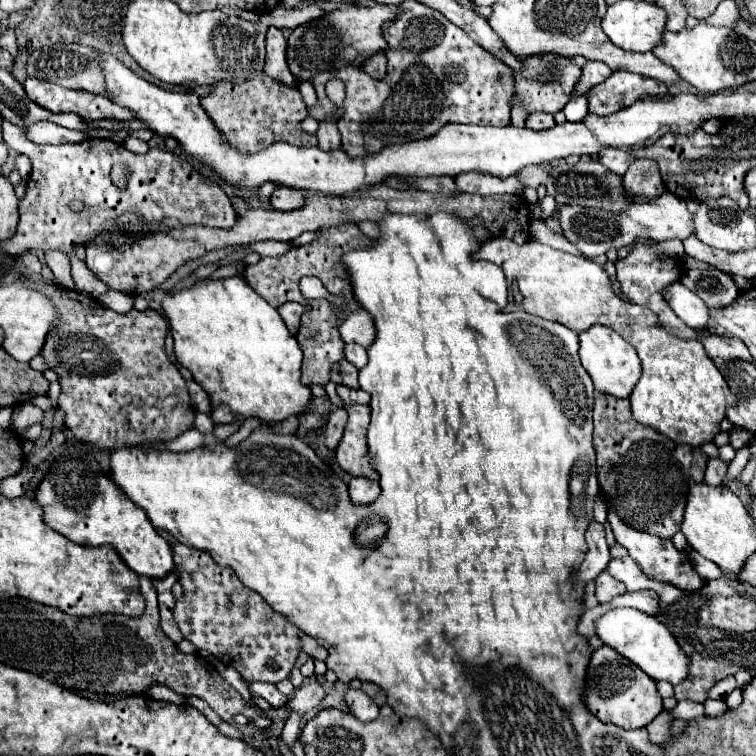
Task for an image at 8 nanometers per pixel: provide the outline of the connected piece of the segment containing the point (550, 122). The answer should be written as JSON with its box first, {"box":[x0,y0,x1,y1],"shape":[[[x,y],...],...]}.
{"box":[526,114,556,130],"shape":[[[548,114],[528,116],[528,120],[526,120],[526,128],[530,128],[530,130],[550,130],[554,126],[556,126],[554,116],[548,116]]]}

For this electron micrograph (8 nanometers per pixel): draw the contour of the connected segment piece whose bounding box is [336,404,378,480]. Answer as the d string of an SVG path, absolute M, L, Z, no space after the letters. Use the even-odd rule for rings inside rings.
M352 404L346 410L348 410L348 422L344 428L344 436L336 448L336 460L338 460L340 468L352 476L378 480L376 470L370 468L368 446L366 446L366 428L370 424L370 406Z

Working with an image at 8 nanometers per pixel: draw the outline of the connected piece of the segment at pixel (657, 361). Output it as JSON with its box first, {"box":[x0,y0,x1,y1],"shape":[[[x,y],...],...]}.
{"box":[474,238,736,446],"shape":[[[492,238],[492,240],[484,242],[480,246],[480,250],[474,254],[474,258],[494,262],[504,270],[506,280],[508,280],[508,290],[510,290],[508,296],[512,296],[512,302],[514,302],[512,310],[524,308],[540,318],[562,322],[564,326],[568,326],[576,332],[582,332],[582,330],[590,328],[592,324],[604,324],[604,326],[610,326],[612,330],[616,330],[628,344],[632,344],[636,348],[638,358],[642,362],[642,376],[630,394],[632,416],[636,422],[640,422],[642,426],[650,426],[656,432],[668,436],[670,440],[676,440],[676,442],[688,444],[688,446],[700,446],[704,442],[712,442],[712,438],[718,434],[718,424],[724,420],[726,408],[736,404],[736,396],[732,396],[724,376],[714,366],[710,356],[706,354],[702,342],[700,340],[682,340],[682,338],[670,334],[666,328],[662,328],[658,324],[658,318],[650,308],[618,298],[614,294],[610,278],[602,266],[598,266],[596,262],[592,262],[584,256],[574,256],[574,254],[568,254],[562,250],[554,250],[554,248],[538,244],[534,240],[518,246],[516,242],[512,242],[508,238]]]}

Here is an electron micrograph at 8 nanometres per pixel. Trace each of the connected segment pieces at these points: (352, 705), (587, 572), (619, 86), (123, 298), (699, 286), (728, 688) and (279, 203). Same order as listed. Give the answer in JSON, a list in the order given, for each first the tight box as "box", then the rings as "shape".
[{"box":[346,690,378,722],"shape":[[[348,690],[346,692],[346,704],[350,708],[350,712],[362,720],[362,722],[370,722],[370,720],[376,720],[378,718],[378,706],[376,702],[364,694],[362,690]]]},{"box":[570,520,610,586],"shape":[[[594,520],[590,522],[590,526],[586,530],[586,542],[588,542],[586,558],[584,558],[582,566],[570,576],[570,582],[580,584],[580,586],[586,586],[588,582],[592,582],[602,570],[606,570],[606,566],[610,562],[610,552],[608,552],[602,524],[594,522]]]},{"box":[588,70,668,116],"shape":[[[618,70],[606,82],[602,82],[590,90],[588,110],[598,116],[614,114],[614,112],[634,104],[638,100],[638,96],[642,96],[642,94],[666,96],[668,86],[660,84],[652,78],[634,74],[634,72]]]},{"box":[98,290,134,312],"shape":[[[108,290],[106,294],[98,296],[98,302],[106,308],[114,308],[116,312],[130,312],[134,306],[134,298],[130,294],[122,294],[116,290]]]},{"box":[680,268,738,308],"shape":[[[716,268],[688,270],[680,282],[692,292],[696,292],[710,308],[730,306],[738,296],[738,288],[732,278]]]},{"box":[708,676,736,700],"shape":[[[728,676],[728,678],[720,680],[720,682],[716,682],[716,684],[710,688],[708,696],[710,696],[710,698],[720,698],[720,700],[724,700],[734,688],[736,688],[736,680],[734,680],[734,676]]]},{"box":[270,188,304,210],"shape":[[[278,188],[272,194],[270,204],[274,210],[296,210],[304,204],[304,192],[296,192],[290,188]]]}]

